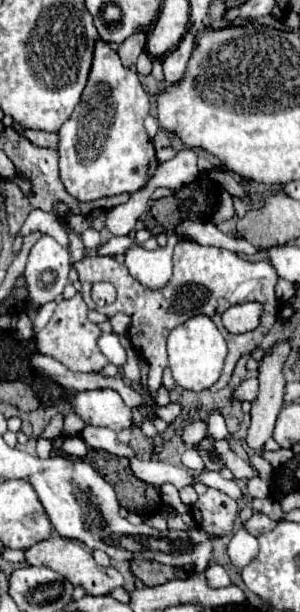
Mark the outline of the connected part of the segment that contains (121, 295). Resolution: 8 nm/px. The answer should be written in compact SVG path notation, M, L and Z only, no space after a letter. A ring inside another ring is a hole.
M177 243L175 251L173 251L173 277L161 291L151 291L151 289L143 287L137 279L133 279L129 275L127 267L123 263L119 263L117 259L111 259L111 257L83 257L81 261L75 261L73 265L75 265L75 269L79 273L79 281L83 285L81 295L91 309L95 309L99 313L105 313L107 317L111 317L119 311L123 311L131 317L129 339L131 339L133 347L137 349L137 353L141 353L143 359L151 367L147 387L149 387L153 397L157 395L157 389L161 385L163 369L167 367L165 341L167 341L167 335L173 327L185 323L187 319L191 319L195 315L201 315L201 313L213 319L213 323L223 333L223 337L227 339L227 345L229 345L229 353L227 353L227 359L225 359L223 373L221 373L219 381L209 387L211 391L221 391L229 383L237 361L243 355L249 355L261 343L261 339L269 333L269 329L275 325L277 315L279 315L279 307L281 307L281 303L275 295L275 285L277 285L279 275L273 269L273 265L269 261L247 261L247 259L239 257L237 253L227 251L227 249L203 247L203 245L197 245L197 243ZM97 281L109 281L109 283L115 285L117 301L113 305L95 307L95 303L91 299L91 285L97 283ZM245 301L263 303L265 317L261 319L261 327L255 333L233 335L221 325L219 313L227 311L231 305L245 303Z

